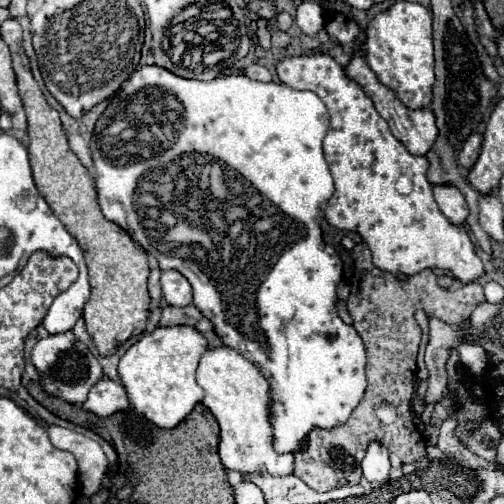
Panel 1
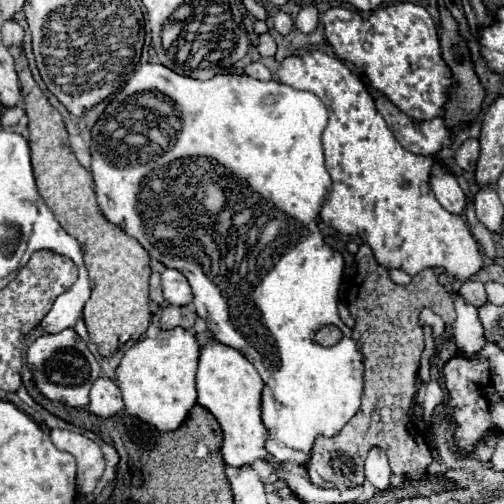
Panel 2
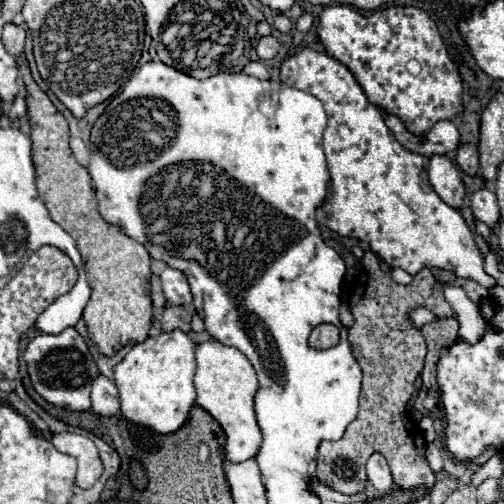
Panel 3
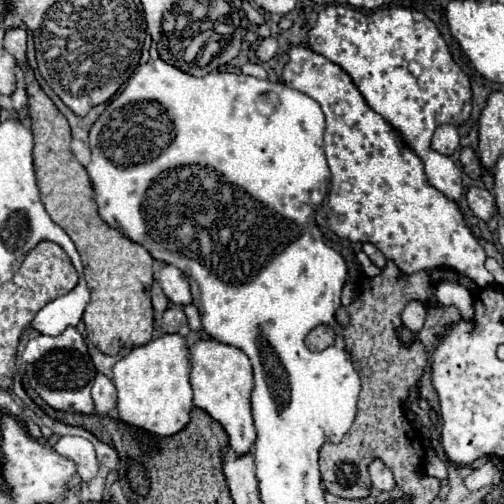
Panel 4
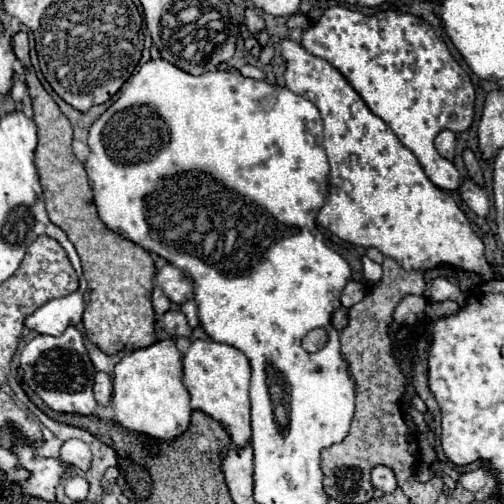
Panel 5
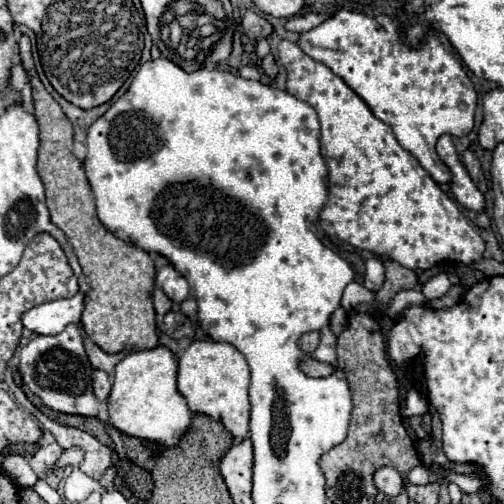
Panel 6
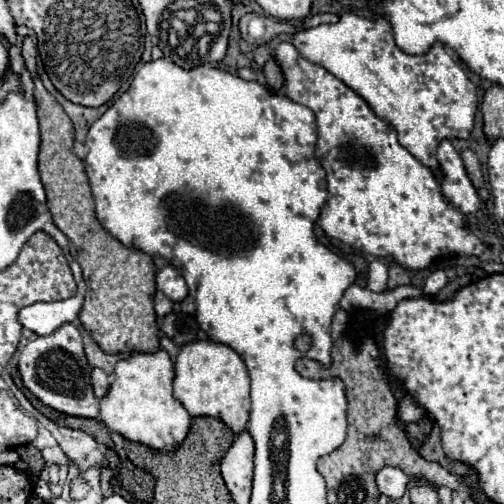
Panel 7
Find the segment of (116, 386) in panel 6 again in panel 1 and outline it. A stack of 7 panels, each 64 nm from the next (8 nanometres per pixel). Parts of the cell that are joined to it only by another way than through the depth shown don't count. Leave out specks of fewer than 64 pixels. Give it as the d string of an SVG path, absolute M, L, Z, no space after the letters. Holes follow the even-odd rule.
M160 326L154 334L142 336L128 348L118 364L130 408L160 428L176 428L204 396L196 382L196 368L206 350L208 344L204 336L192 326Z

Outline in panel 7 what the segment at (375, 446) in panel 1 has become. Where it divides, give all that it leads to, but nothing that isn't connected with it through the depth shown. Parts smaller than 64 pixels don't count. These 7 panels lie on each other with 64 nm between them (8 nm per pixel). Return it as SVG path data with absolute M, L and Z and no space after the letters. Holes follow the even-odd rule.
M382 468L378 474L376 474L376 484L378 484L378 490L392 498L392 500L400 500L404 496L404 492L408 490L408 476L398 470L398 468Z

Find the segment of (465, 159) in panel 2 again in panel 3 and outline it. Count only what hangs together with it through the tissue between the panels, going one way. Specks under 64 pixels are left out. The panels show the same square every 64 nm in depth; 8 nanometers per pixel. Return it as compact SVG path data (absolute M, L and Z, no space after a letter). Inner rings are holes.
M462 144L458 148L458 156L456 156L458 166L468 174L468 176L476 176L478 174L478 152L474 144Z

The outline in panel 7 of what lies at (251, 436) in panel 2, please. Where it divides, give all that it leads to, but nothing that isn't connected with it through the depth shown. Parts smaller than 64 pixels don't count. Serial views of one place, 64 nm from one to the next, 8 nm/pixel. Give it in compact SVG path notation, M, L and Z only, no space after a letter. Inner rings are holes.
M192 342L180 348L176 362L174 362L174 398L186 408L186 412L196 418L196 416L212 416L220 418L228 428L232 428L234 434L242 432L246 428L248 412L250 412L250 378L246 372L246 366L242 358L226 344L216 344L216 342Z

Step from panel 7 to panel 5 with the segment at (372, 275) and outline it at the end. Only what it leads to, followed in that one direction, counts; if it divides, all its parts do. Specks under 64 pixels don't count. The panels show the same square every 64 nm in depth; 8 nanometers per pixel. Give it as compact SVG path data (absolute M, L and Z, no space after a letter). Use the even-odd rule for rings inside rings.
M368 256L362 258L362 264L364 264L364 282L368 286L378 284L382 280L382 266L376 264L376 262L372 262Z

